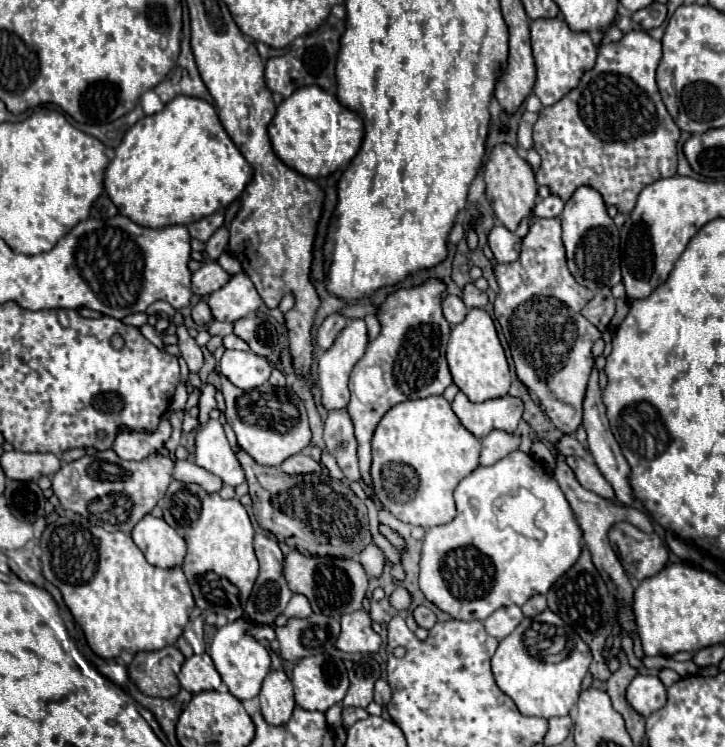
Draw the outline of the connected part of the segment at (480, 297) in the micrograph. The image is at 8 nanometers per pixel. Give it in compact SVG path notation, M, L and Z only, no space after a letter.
M469 283L469 285L465 285L465 289L463 289L463 303L465 303L469 309L473 309L473 307L483 309L483 307L487 305L487 293L485 293L485 291L479 291L473 283Z

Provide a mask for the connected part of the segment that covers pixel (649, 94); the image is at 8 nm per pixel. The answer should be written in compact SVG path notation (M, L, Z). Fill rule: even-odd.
M629 31L621 41L603 45L599 49L595 67L587 71L581 77L581 83L561 101L545 107L533 125L535 151L541 157L537 179L539 185L547 185L549 191L561 197L563 203L569 201L569 197L581 185L589 185L601 193L605 205L615 205L619 213L629 215L637 203L637 195L645 185L663 177L677 175L679 127L675 125L673 117L669 117L655 83L659 61L661 41L653 39L645 31Z

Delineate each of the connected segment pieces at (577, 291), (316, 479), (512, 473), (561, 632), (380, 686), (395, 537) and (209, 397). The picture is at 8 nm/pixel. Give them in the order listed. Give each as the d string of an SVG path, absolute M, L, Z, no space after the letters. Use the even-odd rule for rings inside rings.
M533 217L519 259L493 271L499 283L495 317L509 343L517 377L537 397L551 423L559 431L573 435L583 421L581 403L595 365L591 349L601 339L601 331L581 315L583 307L593 299L593 291L577 285L565 265L559 217Z
M245 451L237 455L253 499L253 515L265 531L307 557L355 557L371 543L365 503L343 481L327 475L285 475L279 467L261 467Z
M513 451L505 459L497 461L491 467L477 467L471 475L467 475L455 489L455 505L457 515L451 523L431 527L427 529L427 535L423 539L423 551L420 558L419 587L427 601L435 603L441 611L449 613L453 619L459 621L483 621L493 611L509 605L521 607L529 597L533 595L545 595L551 585L577 561L581 553L581 529L573 517L573 511L569 503L565 501L565 495L561 493L559 485L551 477L551 473L535 461L531 455ZM519 489L531 491L537 499L543 501L543 509L539 511L543 517L543 537L531 539L515 529L499 529L497 517L493 513L495 499L503 495L517 495Z
M545 609L539 617L551 617L551 625L537 617L525 617L519 627L499 643L491 659L491 669L497 687L513 699L523 715L549 719L569 715L577 703L581 681L589 671L591 653L585 641L559 615Z
M379 679L379 681L375 683L375 703L379 703L379 705L387 705L389 701L391 701L391 689L389 689L387 681Z
M379 523L379 533L399 551L399 553L405 553L405 549L407 549L407 543L405 543L405 539L395 531L395 529L391 529L389 525L383 525L383 523Z
M205 385L203 391L201 391L201 399L199 399L199 425L205 427L205 423L209 421L209 411L215 409L217 403L215 403L215 387L213 385Z

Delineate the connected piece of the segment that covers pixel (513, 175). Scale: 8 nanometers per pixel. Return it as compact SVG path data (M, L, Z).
M499 143L489 155L487 167L485 167L485 183L487 183L487 199L491 201L491 207L495 211L495 217L509 229L515 231L521 219L529 217L537 203L537 183L535 175L525 159L517 155L517 151L509 143Z

